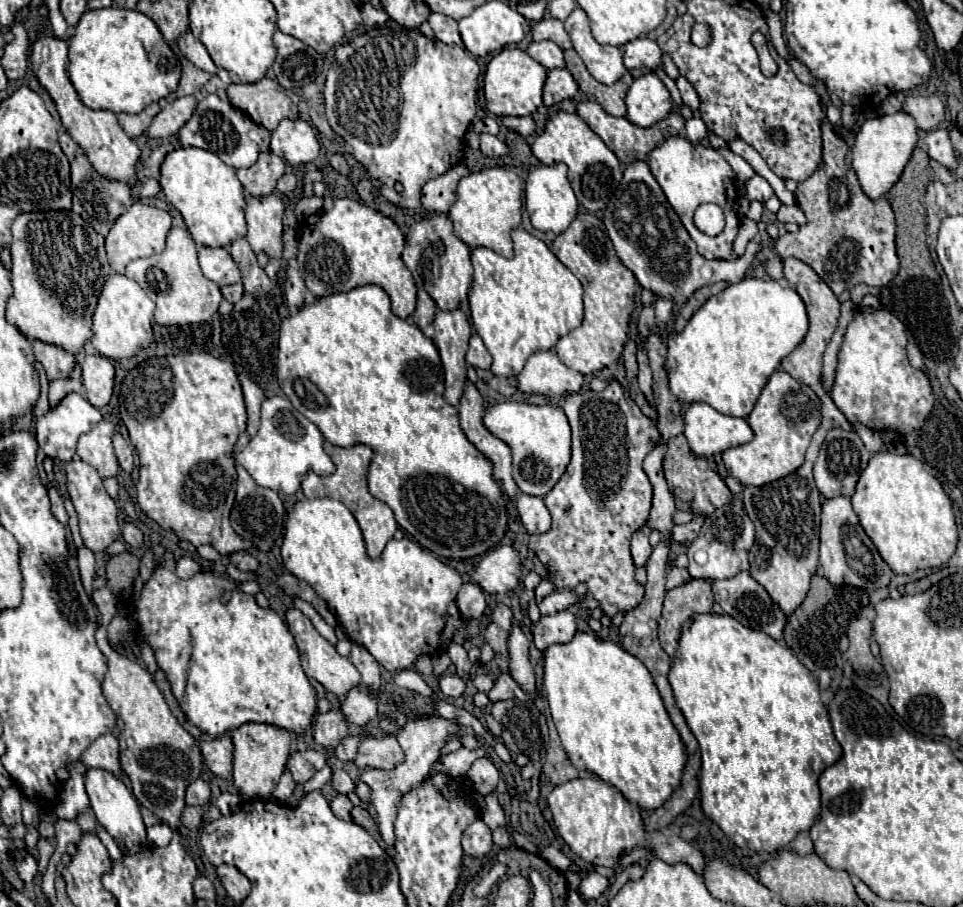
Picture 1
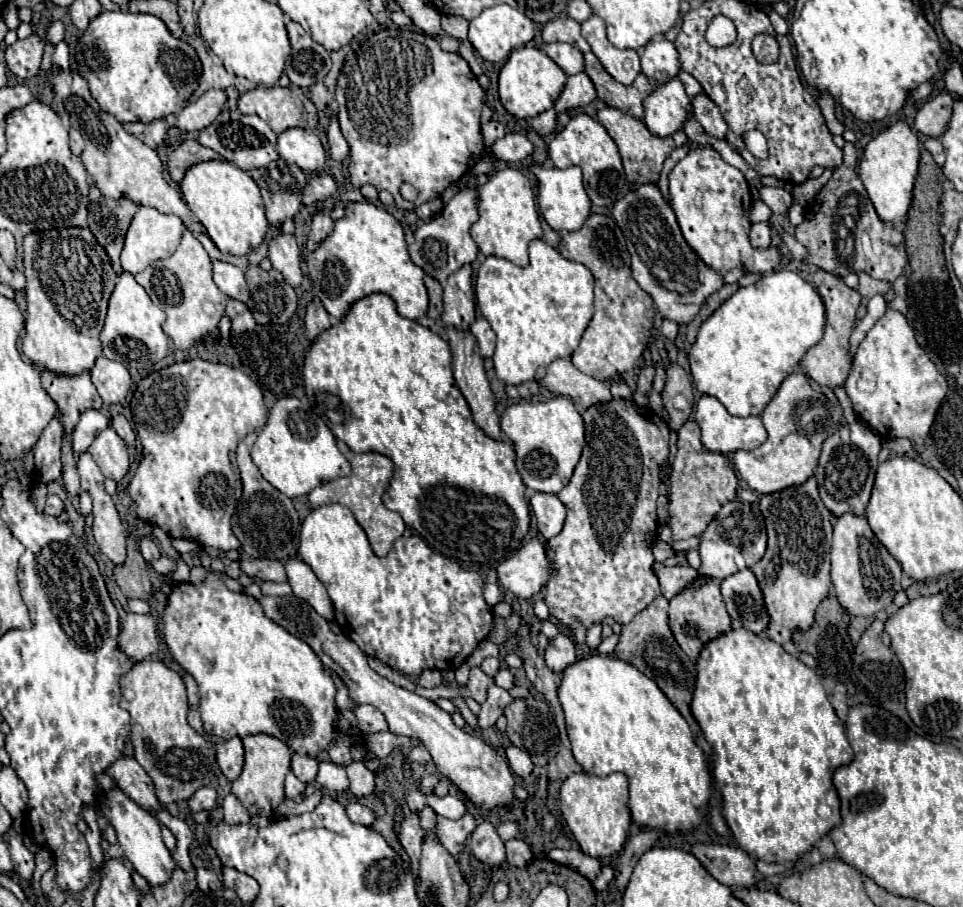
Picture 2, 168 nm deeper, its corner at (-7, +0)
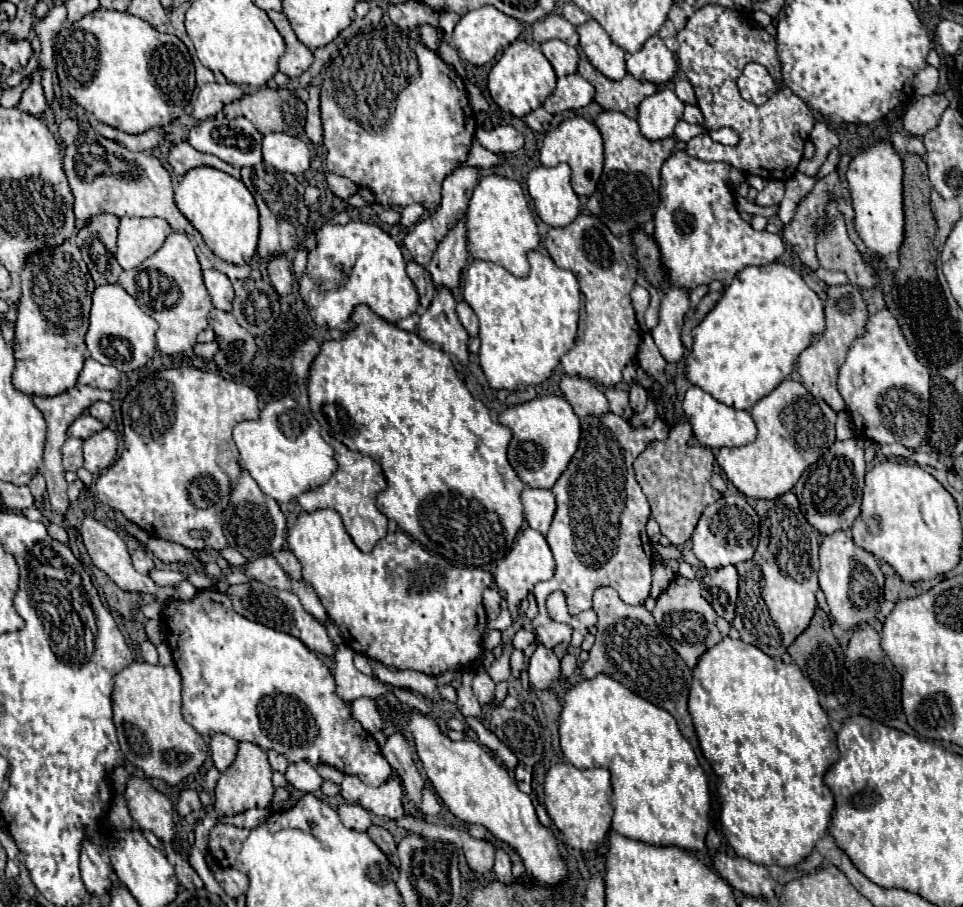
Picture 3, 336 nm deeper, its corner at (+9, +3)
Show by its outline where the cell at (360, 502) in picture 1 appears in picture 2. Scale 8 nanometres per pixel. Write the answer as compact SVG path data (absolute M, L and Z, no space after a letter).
M342 440L338 442L338 448L346 456L346 460L352 464L352 472L348 476L344 476L344 478L338 478L338 480L332 480L332 482L326 482L326 484L314 488L310 492L310 496L308 496L308 500L310 500L312 506L324 506L324 504L342 504L342 506L348 506L352 510L356 522L364 528L374 554L376 556L386 556L388 550L392 548L394 540L400 538L402 532L406 530L402 516L396 514L396 512L392 512L392 510L388 510L382 504L382 494L388 488L388 482L390 482L392 470L394 470L392 460L386 458L386 456L382 456L382 454L376 454L376 452L356 454Z

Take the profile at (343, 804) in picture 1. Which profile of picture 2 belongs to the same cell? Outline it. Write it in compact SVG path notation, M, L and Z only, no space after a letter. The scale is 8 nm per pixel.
M360 802L348 804L346 812L348 812L348 818L350 818L352 822L362 824L362 826L372 826L372 822L376 820L376 814L374 814L368 806L364 806L364 804L360 804Z

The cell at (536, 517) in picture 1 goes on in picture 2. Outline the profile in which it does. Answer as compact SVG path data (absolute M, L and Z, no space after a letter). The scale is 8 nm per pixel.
M534 492L530 498L530 508L538 520L538 530L546 540L560 534L566 518L566 506L556 494Z

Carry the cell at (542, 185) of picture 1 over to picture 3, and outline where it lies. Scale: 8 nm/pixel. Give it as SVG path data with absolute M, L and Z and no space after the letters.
M560 163L556 167L544 167L544 165L534 167L528 173L526 185L528 185L530 199L534 203L534 211L546 225L564 227L564 225L572 223L572 219L576 219L576 215L580 211L580 203L578 203L578 195L574 193L574 189L570 185L570 167L566 163Z

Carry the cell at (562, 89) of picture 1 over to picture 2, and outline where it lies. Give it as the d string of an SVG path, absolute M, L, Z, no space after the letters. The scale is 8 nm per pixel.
M580 72L580 74L568 76L568 82L566 82L560 98L554 104L554 110L560 114L560 112L572 110L572 108L586 106L586 104L590 104L594 100L596 100L596 88L594 88L594 84L588 78L588 74Z

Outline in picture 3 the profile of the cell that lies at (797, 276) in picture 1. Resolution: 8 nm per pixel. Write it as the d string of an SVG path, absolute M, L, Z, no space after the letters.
M852 283L832 285L826 291L828 291L828 309L826 309L824 335L816 341L816 345L810 345L808 349L804 349L800 353L798 373L802 377L802 385L814 397L824 399L834 411L842 411L844 409L844 401L840 399L840 393L836 389L836 375L838 375L840 365L846 359L846 351L848 351L852 339L856 339L856 335L860 335L860 331L864 331L864 323L868 319L868 311L866 311L866 305L862 301L860 291Z

